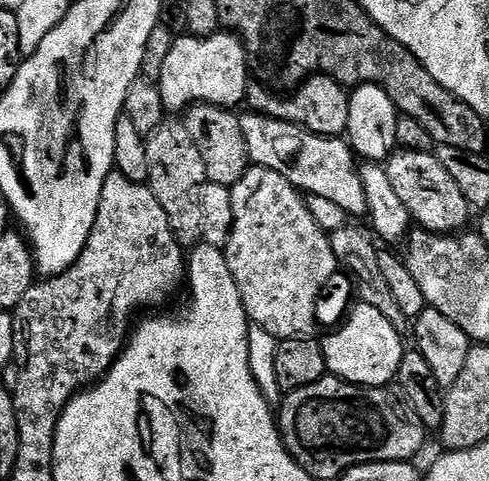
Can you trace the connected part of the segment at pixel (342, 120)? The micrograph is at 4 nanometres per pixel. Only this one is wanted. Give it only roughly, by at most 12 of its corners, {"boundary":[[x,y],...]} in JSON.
{"boundary":[[313,74],[287,96],[248,83],[246,106],[339,138],[350,120],[346,87]]}

